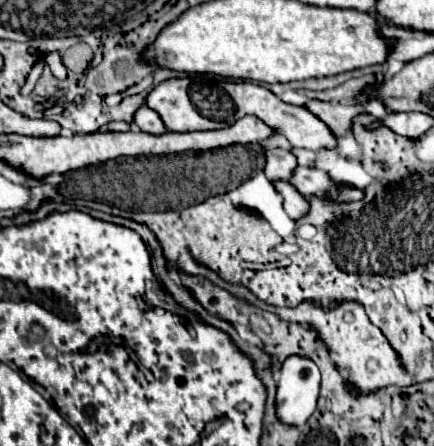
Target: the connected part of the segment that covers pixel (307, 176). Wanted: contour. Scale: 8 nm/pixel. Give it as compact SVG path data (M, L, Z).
M301 166L297 174L293 174L295 190L301 190L303 196L331 196L335 200L359 200L363 198L361 190L341 188L337 182L329 180L329 176L321 170Z

